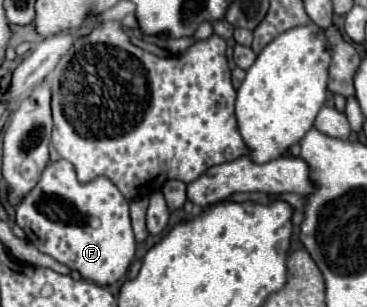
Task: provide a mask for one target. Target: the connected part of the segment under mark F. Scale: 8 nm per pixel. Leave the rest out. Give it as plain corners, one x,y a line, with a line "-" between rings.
60,159
44,169
40,183
16,207
16,223
40,253
78,271
86,281
112,285
126,275
136,253
128,207
128,201
108,177
80,183
72,163

